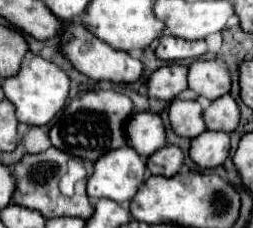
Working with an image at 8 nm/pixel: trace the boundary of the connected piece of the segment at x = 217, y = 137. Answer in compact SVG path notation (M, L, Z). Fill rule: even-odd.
M204 131L190 145L190 157L202 169L224 165L230 155L230 135L222 131Z

